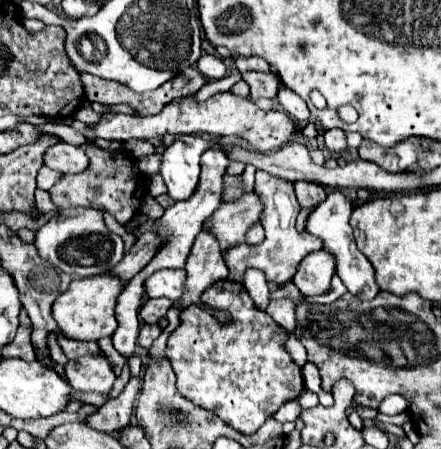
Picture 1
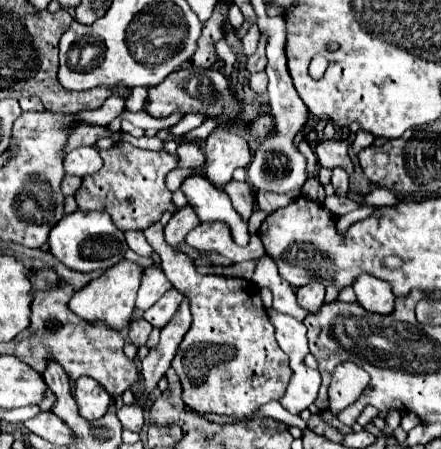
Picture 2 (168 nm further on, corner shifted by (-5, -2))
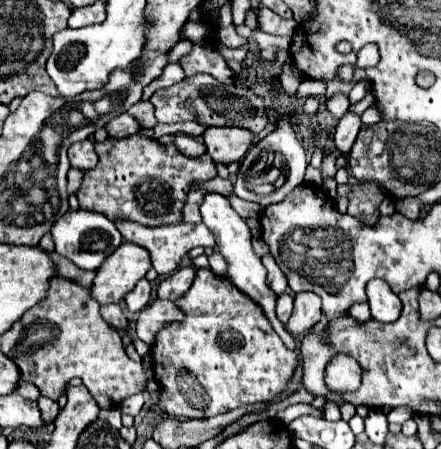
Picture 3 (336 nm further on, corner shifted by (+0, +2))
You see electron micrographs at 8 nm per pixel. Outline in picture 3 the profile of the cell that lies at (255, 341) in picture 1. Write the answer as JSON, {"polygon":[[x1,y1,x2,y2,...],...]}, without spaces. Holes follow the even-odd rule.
{"polygon":[[198,269,192,287,174,303,186,315,186,319,162,327,150,349,154,379,162,387,158,407,168,417,208,419,240,405,272,401,288,387,288,381,300,363,298,353,282,343,264,311,248,295,238,291,226,277,214,275,210,269]]}

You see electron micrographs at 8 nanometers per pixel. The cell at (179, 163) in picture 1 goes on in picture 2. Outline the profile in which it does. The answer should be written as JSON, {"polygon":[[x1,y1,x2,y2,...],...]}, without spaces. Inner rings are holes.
{"polygon":[[193,173,181,183,189,205,195,209,201,221,225,221,231,227,233,241,237,245,247,245,250,239,248,224,231,207,231,200,224,191,211,185,203,175]]}

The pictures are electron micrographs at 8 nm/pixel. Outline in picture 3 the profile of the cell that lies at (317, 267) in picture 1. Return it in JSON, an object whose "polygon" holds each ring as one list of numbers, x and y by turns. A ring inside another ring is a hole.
{"polygon":[[296,293,294,295,294,313,286,323,290,335,306,335,322,317,322,303,314,293]]}

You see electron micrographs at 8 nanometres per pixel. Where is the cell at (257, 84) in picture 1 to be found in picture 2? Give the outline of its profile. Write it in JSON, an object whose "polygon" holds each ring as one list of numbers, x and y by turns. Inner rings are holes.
{"polygon":[[261,35,261,43,259,43,259,49,255,55,251,55,247,59,247,71,249,73,257,73,257,71,265,71,265,37]]}

